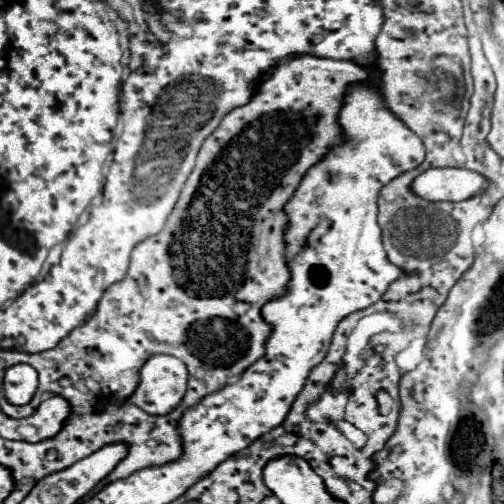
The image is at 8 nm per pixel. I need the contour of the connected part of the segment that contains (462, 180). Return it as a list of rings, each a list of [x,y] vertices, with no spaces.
[[[427,169],[413,181],[413,191],[427,201],[465,201],[485,191],[487,179],[469,169]]]

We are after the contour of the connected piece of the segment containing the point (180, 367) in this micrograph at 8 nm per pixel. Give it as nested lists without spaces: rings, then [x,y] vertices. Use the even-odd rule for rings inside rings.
[[[153,355],[141,369],[141,383],[133,395],[133,403],[149,415],[169,415],[179,407],[187,391],[187,367],[181,359],[171,355]]]

